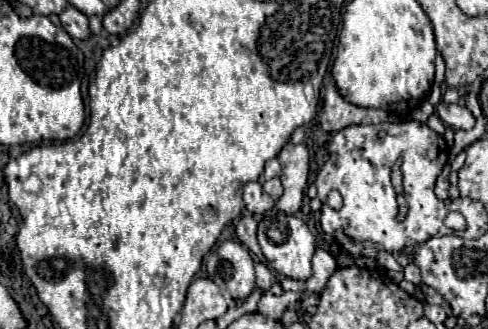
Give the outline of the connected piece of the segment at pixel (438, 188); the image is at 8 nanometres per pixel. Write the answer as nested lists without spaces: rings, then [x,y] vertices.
[[[449,164],[443,168],[443,172],[439,174],[439,178],[437,178],[437,184],[435,184],[435,194],[437,194],[437,198],[441,198],[441,200],[447,200],[449,196],[447,196],[447,188],[449,188],[449,182],[447,182],[447,176],[449,176]]]

